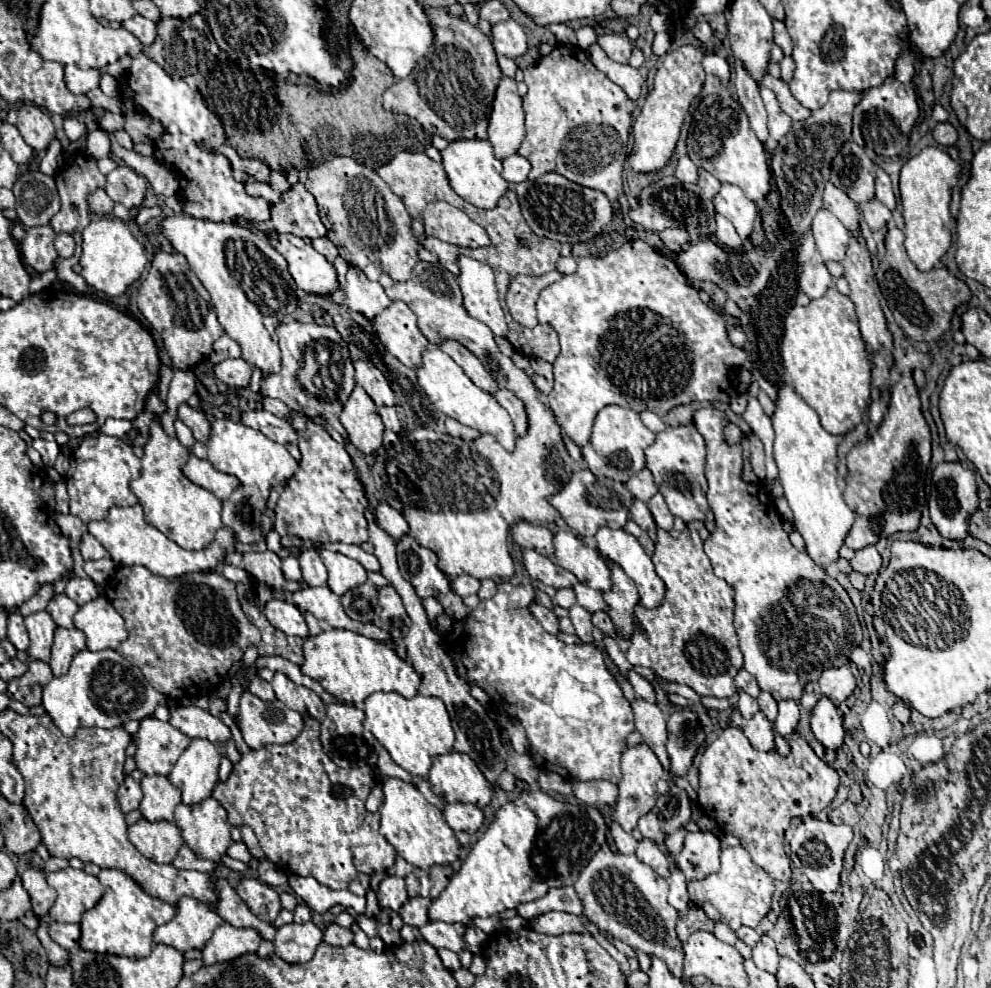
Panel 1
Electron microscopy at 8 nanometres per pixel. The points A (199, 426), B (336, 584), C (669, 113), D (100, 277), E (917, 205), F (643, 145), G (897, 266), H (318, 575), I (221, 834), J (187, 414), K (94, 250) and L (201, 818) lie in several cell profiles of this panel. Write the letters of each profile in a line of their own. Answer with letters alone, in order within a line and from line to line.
A J
B
C F
D K
E
G
H
I L

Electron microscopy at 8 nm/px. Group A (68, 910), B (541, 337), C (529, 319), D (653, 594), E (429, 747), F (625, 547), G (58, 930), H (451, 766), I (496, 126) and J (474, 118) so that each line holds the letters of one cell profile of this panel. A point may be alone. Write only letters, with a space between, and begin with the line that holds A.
A
B
C
D F
E
G
H
I
J

